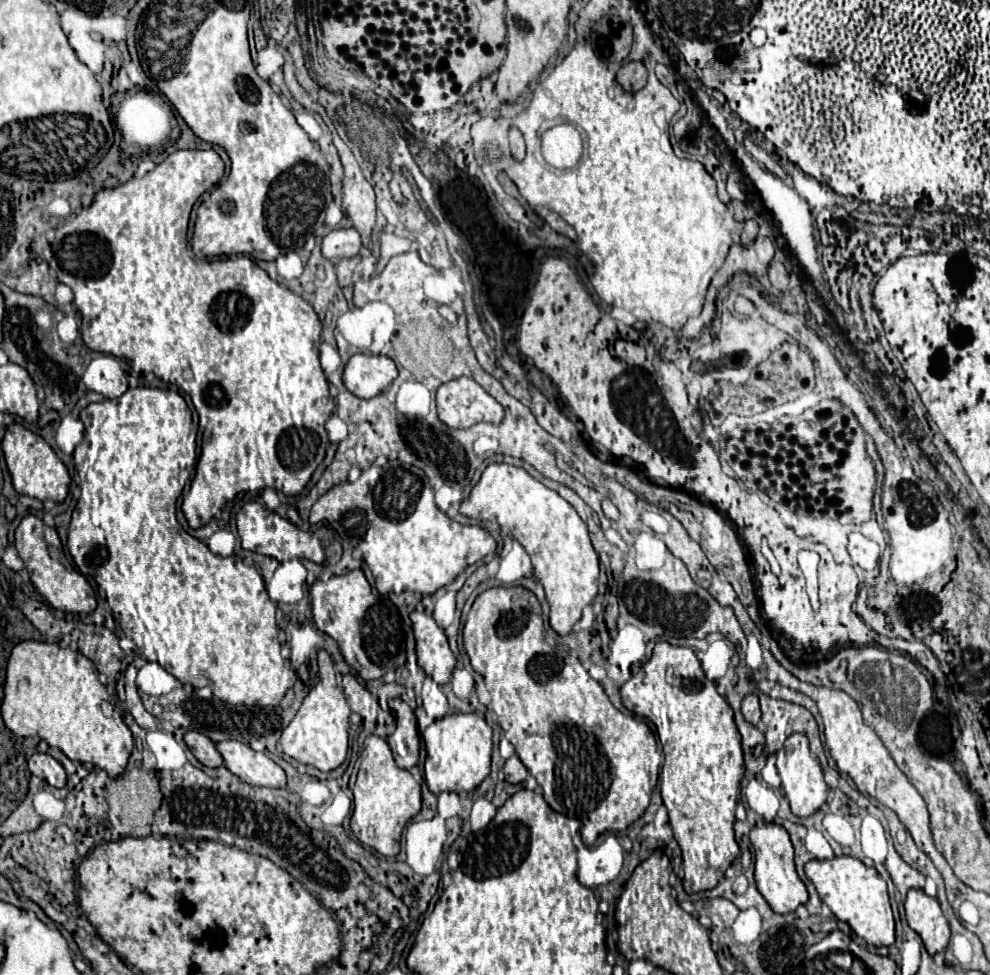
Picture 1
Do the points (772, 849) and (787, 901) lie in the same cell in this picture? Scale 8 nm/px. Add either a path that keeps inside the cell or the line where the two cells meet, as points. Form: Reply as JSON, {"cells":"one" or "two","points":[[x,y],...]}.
{"cells":"one","points":[[784,892]]}

